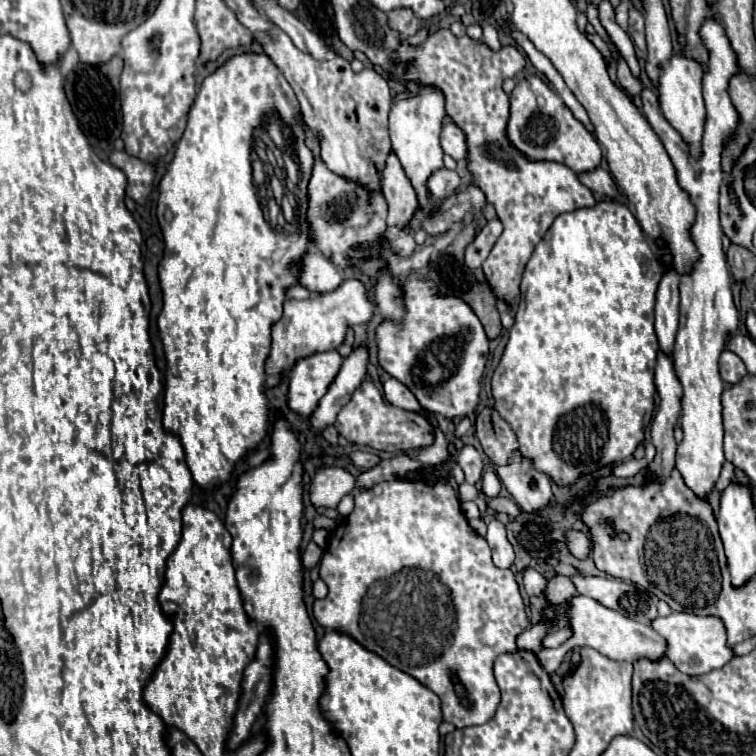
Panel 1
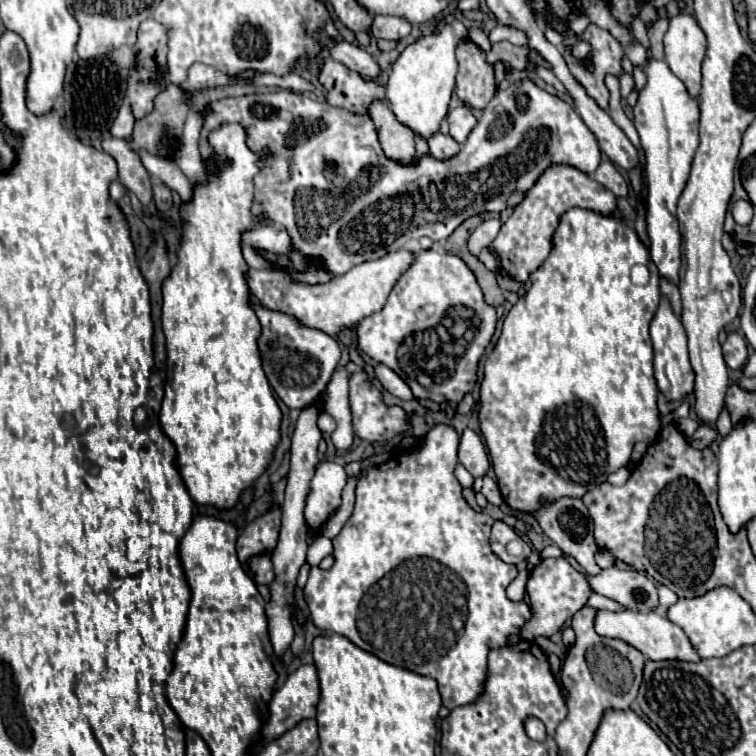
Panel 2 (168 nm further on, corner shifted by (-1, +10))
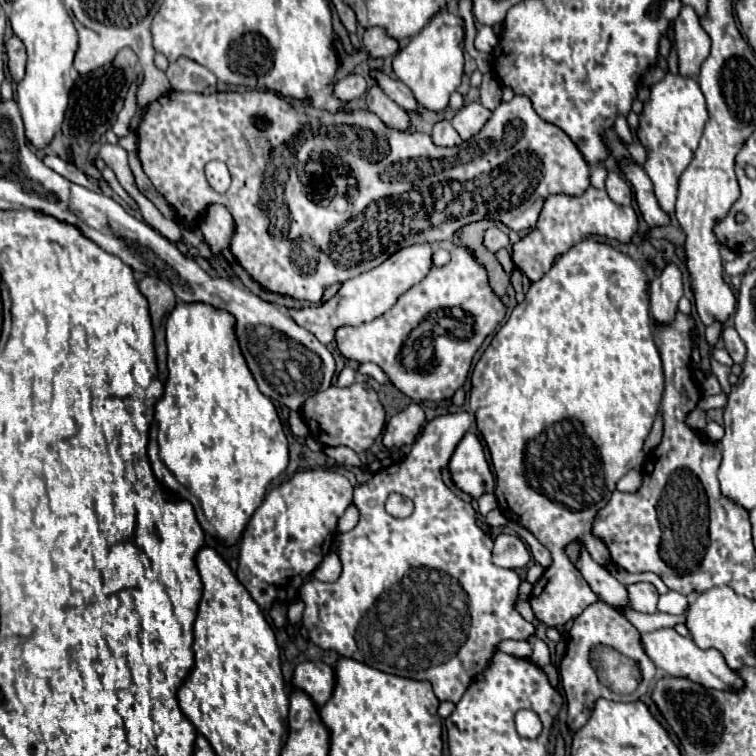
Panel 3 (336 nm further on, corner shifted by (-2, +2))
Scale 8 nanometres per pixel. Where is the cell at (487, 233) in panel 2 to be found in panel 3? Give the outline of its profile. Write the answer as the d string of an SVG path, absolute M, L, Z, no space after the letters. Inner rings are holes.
M489 228L485 232L485 246L489 252L497 252L497 250L509 246L509 236L503 234L499 228Z

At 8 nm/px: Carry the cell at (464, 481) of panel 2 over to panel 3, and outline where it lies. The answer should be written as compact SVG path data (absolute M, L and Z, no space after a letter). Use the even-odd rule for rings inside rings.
M487 493L477 499L479 508L478 512L486 516L491 510L498 507L497 499L494 493Z

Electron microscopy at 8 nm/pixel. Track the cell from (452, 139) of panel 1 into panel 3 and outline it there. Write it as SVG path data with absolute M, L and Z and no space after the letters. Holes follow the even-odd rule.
M471 102L471 104L465 104L451 120L453 128L459 132L459 136L463 140L469 140L471 136L475 136L483 124L489 120L491 116L491 110L487 110L485 106L481 106L479 102Z

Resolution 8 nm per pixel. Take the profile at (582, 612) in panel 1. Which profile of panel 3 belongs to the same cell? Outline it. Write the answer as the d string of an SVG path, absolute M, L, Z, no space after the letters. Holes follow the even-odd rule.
M663 628L663 630L655 630L651 634L643 634L641 640L643 640L643 648L645 648L647 656L653 660L653 664L669 676L687 678L705 688L715 688L715 690L725 690L725 692L739 692L739 688L743 688L743 680L741 680L739 672L731 670L727 666L727 662L723 660L723 654L719 650L715 650L715 648L701 650L693 642L693 638L685 638L685 636L677 634L673 628Z

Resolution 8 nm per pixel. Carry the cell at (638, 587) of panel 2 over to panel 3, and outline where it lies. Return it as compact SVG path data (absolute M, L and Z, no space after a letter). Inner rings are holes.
M631 584L627 586L629 590L629 600L633 610L643 612L643 614L655 614L657 612L657 598L659 592L653 584Z

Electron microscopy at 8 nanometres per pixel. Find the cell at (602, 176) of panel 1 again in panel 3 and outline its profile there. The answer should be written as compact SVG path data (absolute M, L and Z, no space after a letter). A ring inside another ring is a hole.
M609 172L607 176L607 182L605 182L605 190L609 194L609 198L615 202L615 204L631 204L633 202L633 190L631 186L627 184L627 180L617 174L617 172Z

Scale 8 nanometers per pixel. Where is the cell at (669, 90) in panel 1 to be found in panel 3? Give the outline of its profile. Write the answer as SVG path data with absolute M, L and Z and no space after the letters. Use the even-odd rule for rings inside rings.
M683 6L675 18L675 46L679 56L679 74L697 78L703 60L709 56L709 36L701 28L699 16L691 6Z

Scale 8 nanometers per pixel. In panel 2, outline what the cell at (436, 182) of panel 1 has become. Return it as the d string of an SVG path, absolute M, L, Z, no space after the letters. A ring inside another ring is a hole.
M440 132L428 140L428 146L430 156L434 156L436 160L450 160L450 156L456 156L460 152L460 144L452 136L444 136Z

